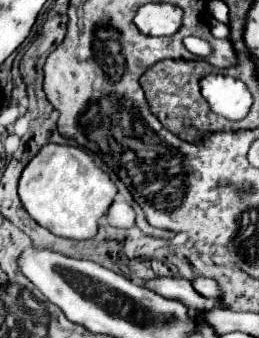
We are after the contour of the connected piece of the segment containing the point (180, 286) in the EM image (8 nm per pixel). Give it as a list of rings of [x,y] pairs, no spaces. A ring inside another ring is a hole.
[[[154,277],[154,279],[144,281],[144,287],[152,289],[154,293],[158,293],[162,297],[178,299],[190,309],[214,309],[214,307],[220,307],[218,299],[206,299],[206,297],[198,295],[194,291],[192,283],[182,279],[182,277]]]

